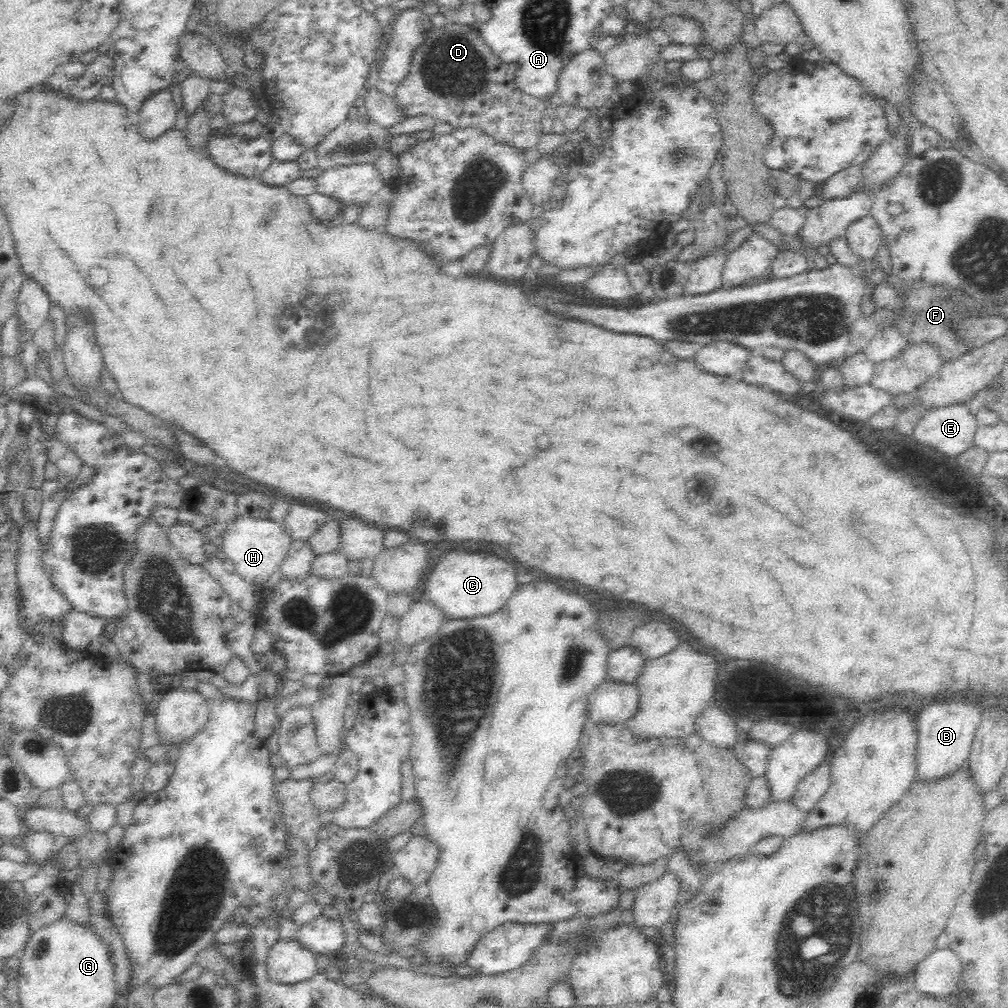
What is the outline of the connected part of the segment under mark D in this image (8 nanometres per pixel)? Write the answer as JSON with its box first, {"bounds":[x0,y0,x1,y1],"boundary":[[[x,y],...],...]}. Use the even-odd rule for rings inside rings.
{"bounds":[394,23,547,150],"boundary":[[[446,23],[432,32],[420,52],[416,52],[412,68],[395,91],[394,102],[403,106],[406,116],[430,114],[437,122],[446,122],[456,128],[474,125],[485,130],[498,142],[511,144],[521,150],[536,146],[536,140],[547,128],[543,116],[545,103],[523,94],[515,86],[515,72],[518,66],[501,62],[486,46],[471,25]]]}

